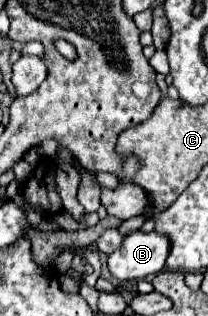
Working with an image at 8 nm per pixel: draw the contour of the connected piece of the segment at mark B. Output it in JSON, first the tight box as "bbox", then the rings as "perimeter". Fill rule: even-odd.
{"bbox":[109,231,171,279],"perimeter":[[[135,231],[127,235],[117,251],[109,255],[109,271],[115,279],[143,279],[155,275],[165,267],[165,259],[171,251],[167,235],[151,231]]]}

